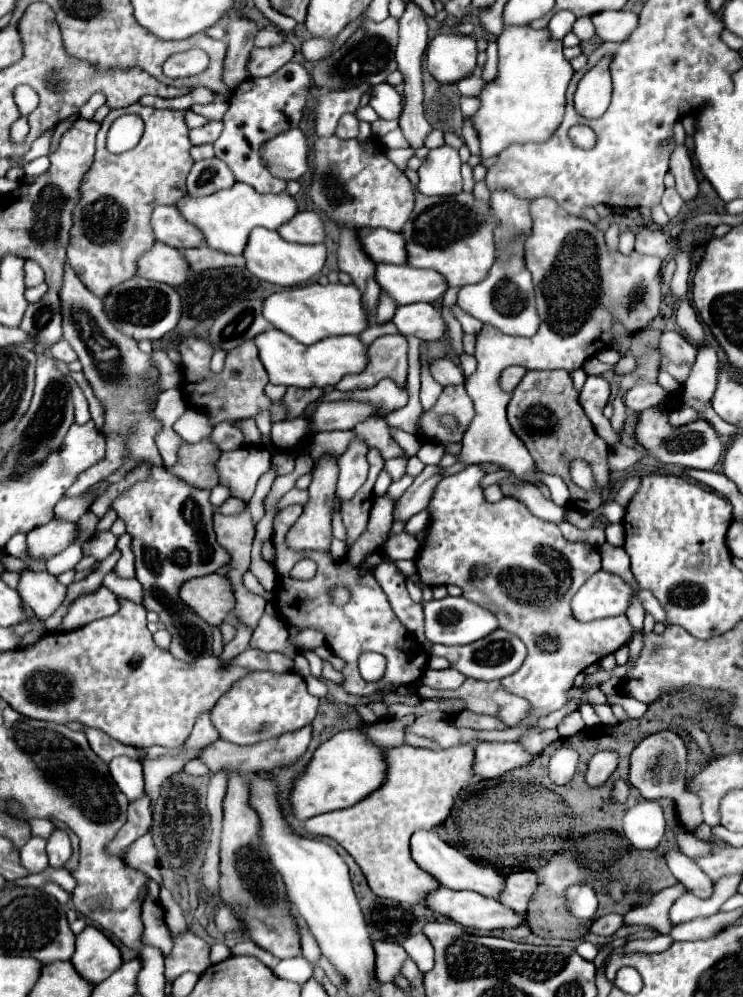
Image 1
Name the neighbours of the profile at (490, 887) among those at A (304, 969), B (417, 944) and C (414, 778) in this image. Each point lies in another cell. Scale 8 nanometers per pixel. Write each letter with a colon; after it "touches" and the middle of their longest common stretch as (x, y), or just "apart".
A: apart
B: apart
C: touches (413, 859)

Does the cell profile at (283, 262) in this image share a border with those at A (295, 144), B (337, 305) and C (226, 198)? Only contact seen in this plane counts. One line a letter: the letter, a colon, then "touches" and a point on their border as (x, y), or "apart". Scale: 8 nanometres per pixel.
A: apart
B: touches (295, 285)
C: touches (251, 230)

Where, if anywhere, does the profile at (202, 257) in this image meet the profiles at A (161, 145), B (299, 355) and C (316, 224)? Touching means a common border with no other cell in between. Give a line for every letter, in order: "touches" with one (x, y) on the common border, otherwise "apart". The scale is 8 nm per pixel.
A: apart
B: apart
C: apart

